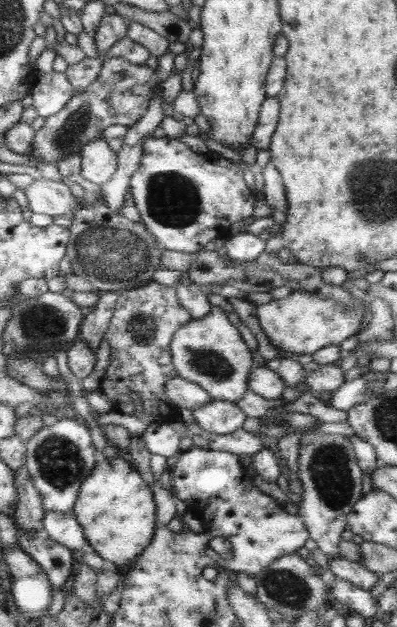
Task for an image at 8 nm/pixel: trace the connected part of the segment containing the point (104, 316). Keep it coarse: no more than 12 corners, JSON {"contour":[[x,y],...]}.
{"contour":[[98,289],[101,301],[88,310],[81,335],[99,351],[121,294]]}

